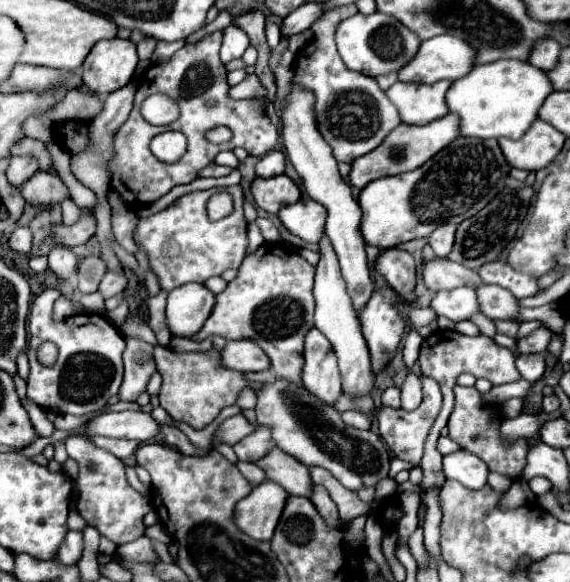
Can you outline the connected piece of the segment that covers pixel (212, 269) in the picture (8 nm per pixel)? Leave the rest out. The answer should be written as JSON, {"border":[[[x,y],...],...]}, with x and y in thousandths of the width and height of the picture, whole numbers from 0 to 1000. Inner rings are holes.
{"border":[[[375,321],[361,328],[337,328],[309,342],[288,363],[246,376],[235,400],[235,414],[260,431],[267,466],[281,479],[281,493],[302,500],[323,486],[358,486],[365,476],[389,473],[396,462],[418,462],[432,428],[432,376],[425,363],[425,321]],[[396,328],[411,342],[411,363],[382,380],[368,380],[361,366],[361,349],[375,332]]]}

